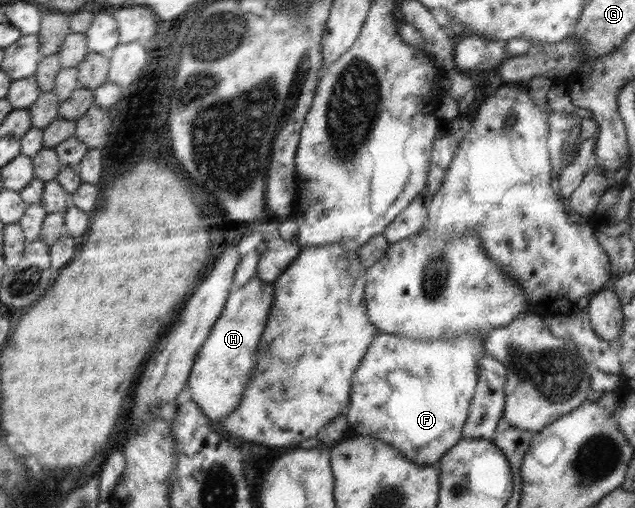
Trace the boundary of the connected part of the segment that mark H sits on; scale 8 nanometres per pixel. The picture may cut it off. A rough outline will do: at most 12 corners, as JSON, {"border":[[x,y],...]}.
{"border":[[234,288],[195,354],[192,400],[214,423],[238,408],[275,297]]}

